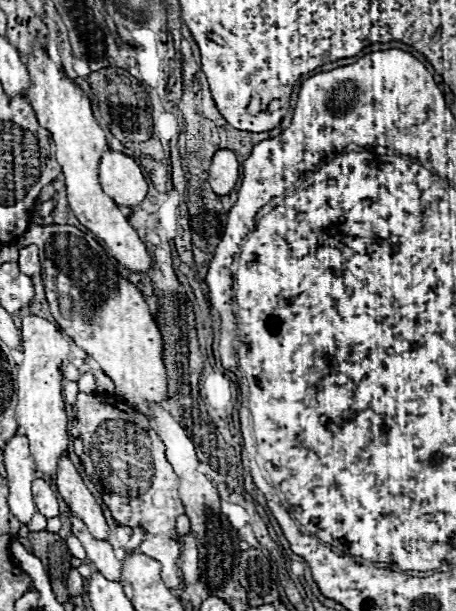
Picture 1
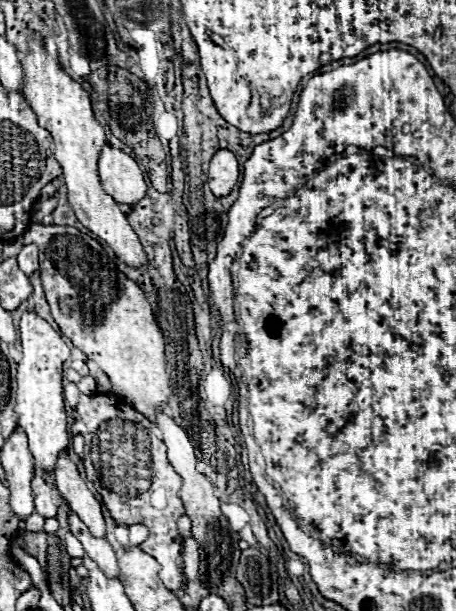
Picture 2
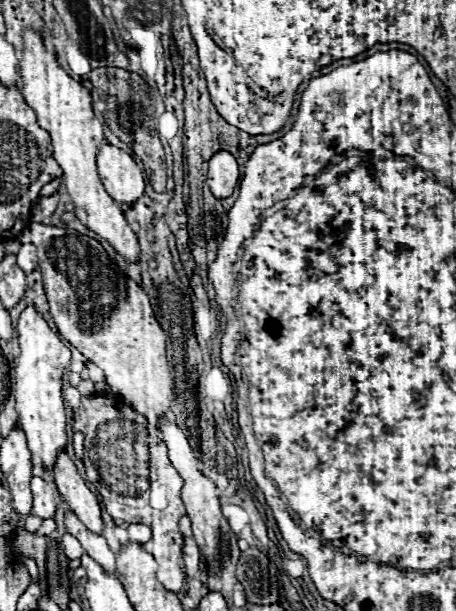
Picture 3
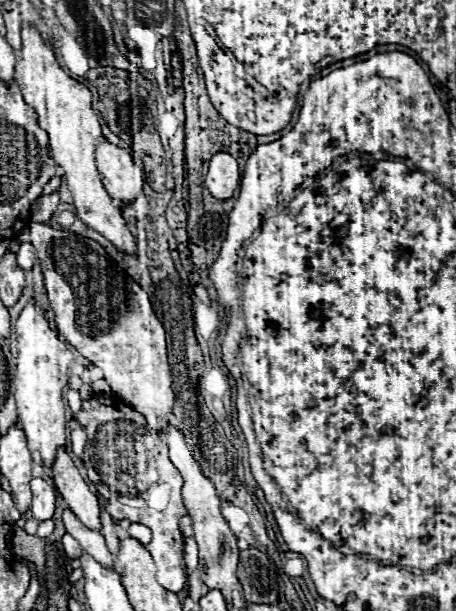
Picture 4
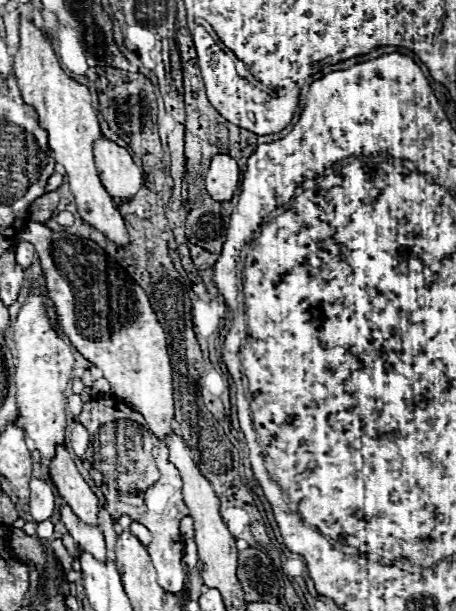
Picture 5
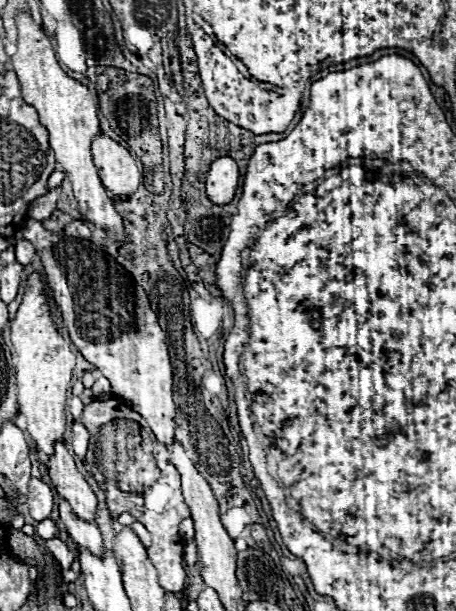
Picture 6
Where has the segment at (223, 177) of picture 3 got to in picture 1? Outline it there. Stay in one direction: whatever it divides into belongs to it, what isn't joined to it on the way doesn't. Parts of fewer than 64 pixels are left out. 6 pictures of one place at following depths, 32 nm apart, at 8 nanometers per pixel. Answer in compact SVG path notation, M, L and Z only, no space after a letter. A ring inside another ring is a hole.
M218 150L212 158L212 164L210 164L210 186L214 190L214 194L218 196L226 196L230 194L230 190L234 188L236 180L238 180L238 160L234 156L232 150Z

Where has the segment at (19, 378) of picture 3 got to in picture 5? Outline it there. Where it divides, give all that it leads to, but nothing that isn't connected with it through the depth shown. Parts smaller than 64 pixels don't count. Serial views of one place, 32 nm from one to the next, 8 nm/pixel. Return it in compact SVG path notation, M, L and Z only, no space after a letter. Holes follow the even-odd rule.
M34 284L26 302L22 304L16 322L12 324L12 340L16 344L16 400L18 412L26 420L26 434L32 440L32 446L42 462L52 460L58 444L64 444L66 430L66 388L72 378L74 354L70 344L60 338L60 334L52 328L48 310L44 306L42 290Z

